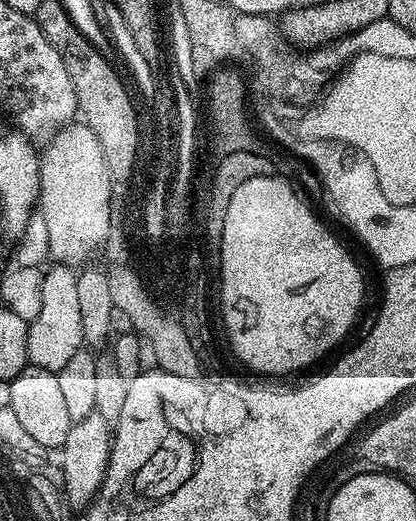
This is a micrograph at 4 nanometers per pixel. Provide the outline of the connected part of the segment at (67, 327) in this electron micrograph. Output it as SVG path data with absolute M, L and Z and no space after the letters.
M64 264L52 266L42 277L40 314L29 323L27 361L36 367L58 373L83 347L80 303L77 297L75 271Z

